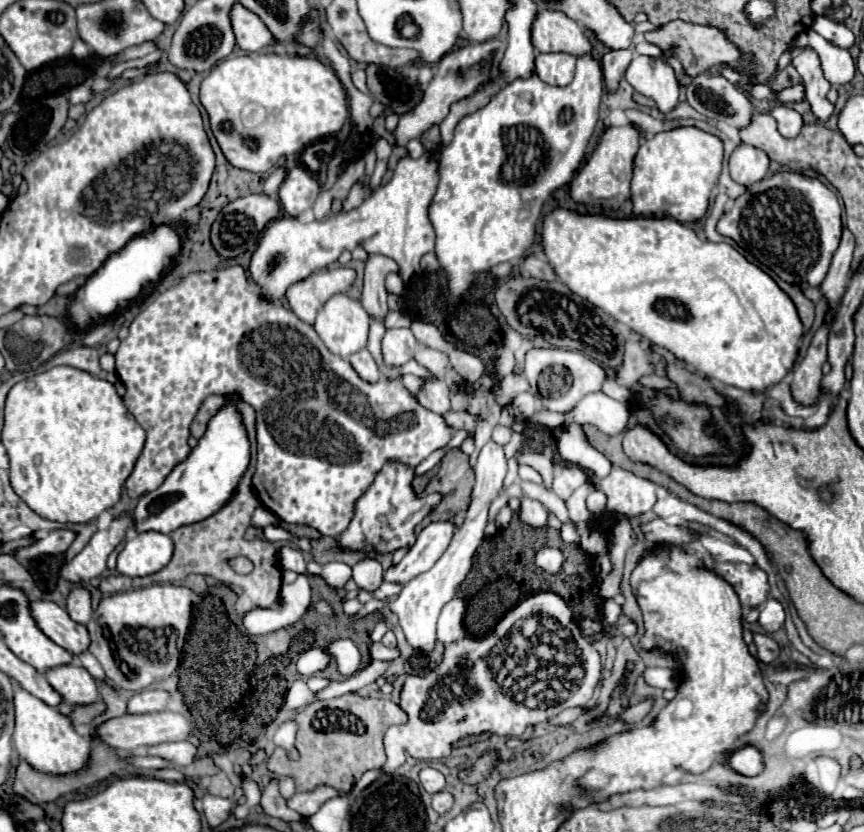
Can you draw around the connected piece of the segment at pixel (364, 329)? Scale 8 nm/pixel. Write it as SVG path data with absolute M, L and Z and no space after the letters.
M334 295L320 309L314 329L324 345L340 357L366 349L370 317L364 307L348 295Z

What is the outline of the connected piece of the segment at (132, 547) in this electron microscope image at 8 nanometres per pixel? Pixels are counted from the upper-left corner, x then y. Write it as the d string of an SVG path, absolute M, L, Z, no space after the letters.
M156 531L138 533L128 539L120 551L116 571L128 577L146 577L168 565L172 559L172 549L170 535Z

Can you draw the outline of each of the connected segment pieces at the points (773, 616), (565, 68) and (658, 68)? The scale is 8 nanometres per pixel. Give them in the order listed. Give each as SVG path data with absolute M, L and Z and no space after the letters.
M768 599L762 607L760 607L760 619L758 623L762 625L762 629L766 633L774 633L784 625L784 609L776 599Z
M538 53L536 57L536 73L548 85L568 85L574 77L574 67L576 57L568 53Z
M638 55L626 69L626 81L642 95L656 101L658 111L668 113L676 109L680 85L670 65L658 59Z

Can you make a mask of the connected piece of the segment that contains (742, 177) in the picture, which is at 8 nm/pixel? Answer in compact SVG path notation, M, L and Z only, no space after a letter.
M740 145L730 155L730 175L740 185L752 185L766 177L768 173L768 155L762 149L752 145Z

